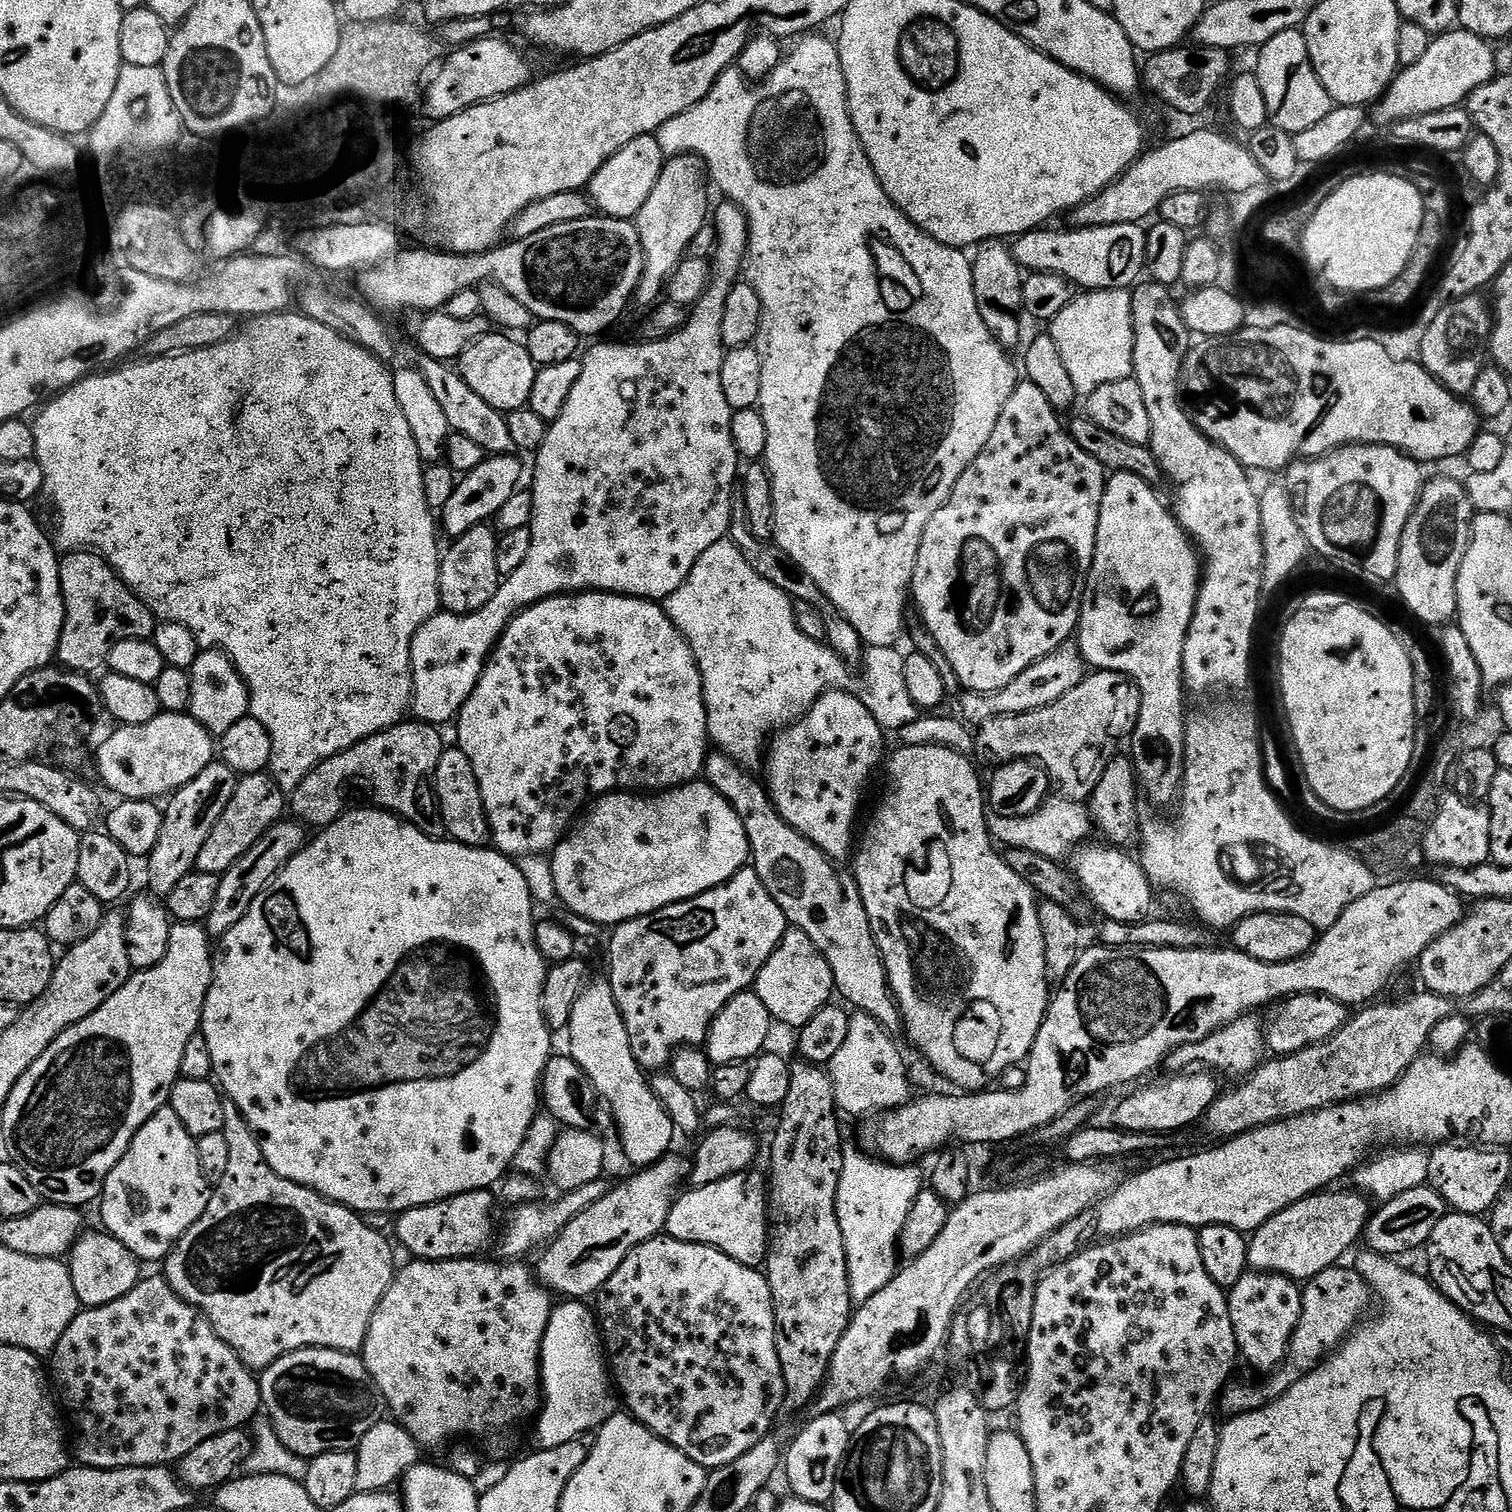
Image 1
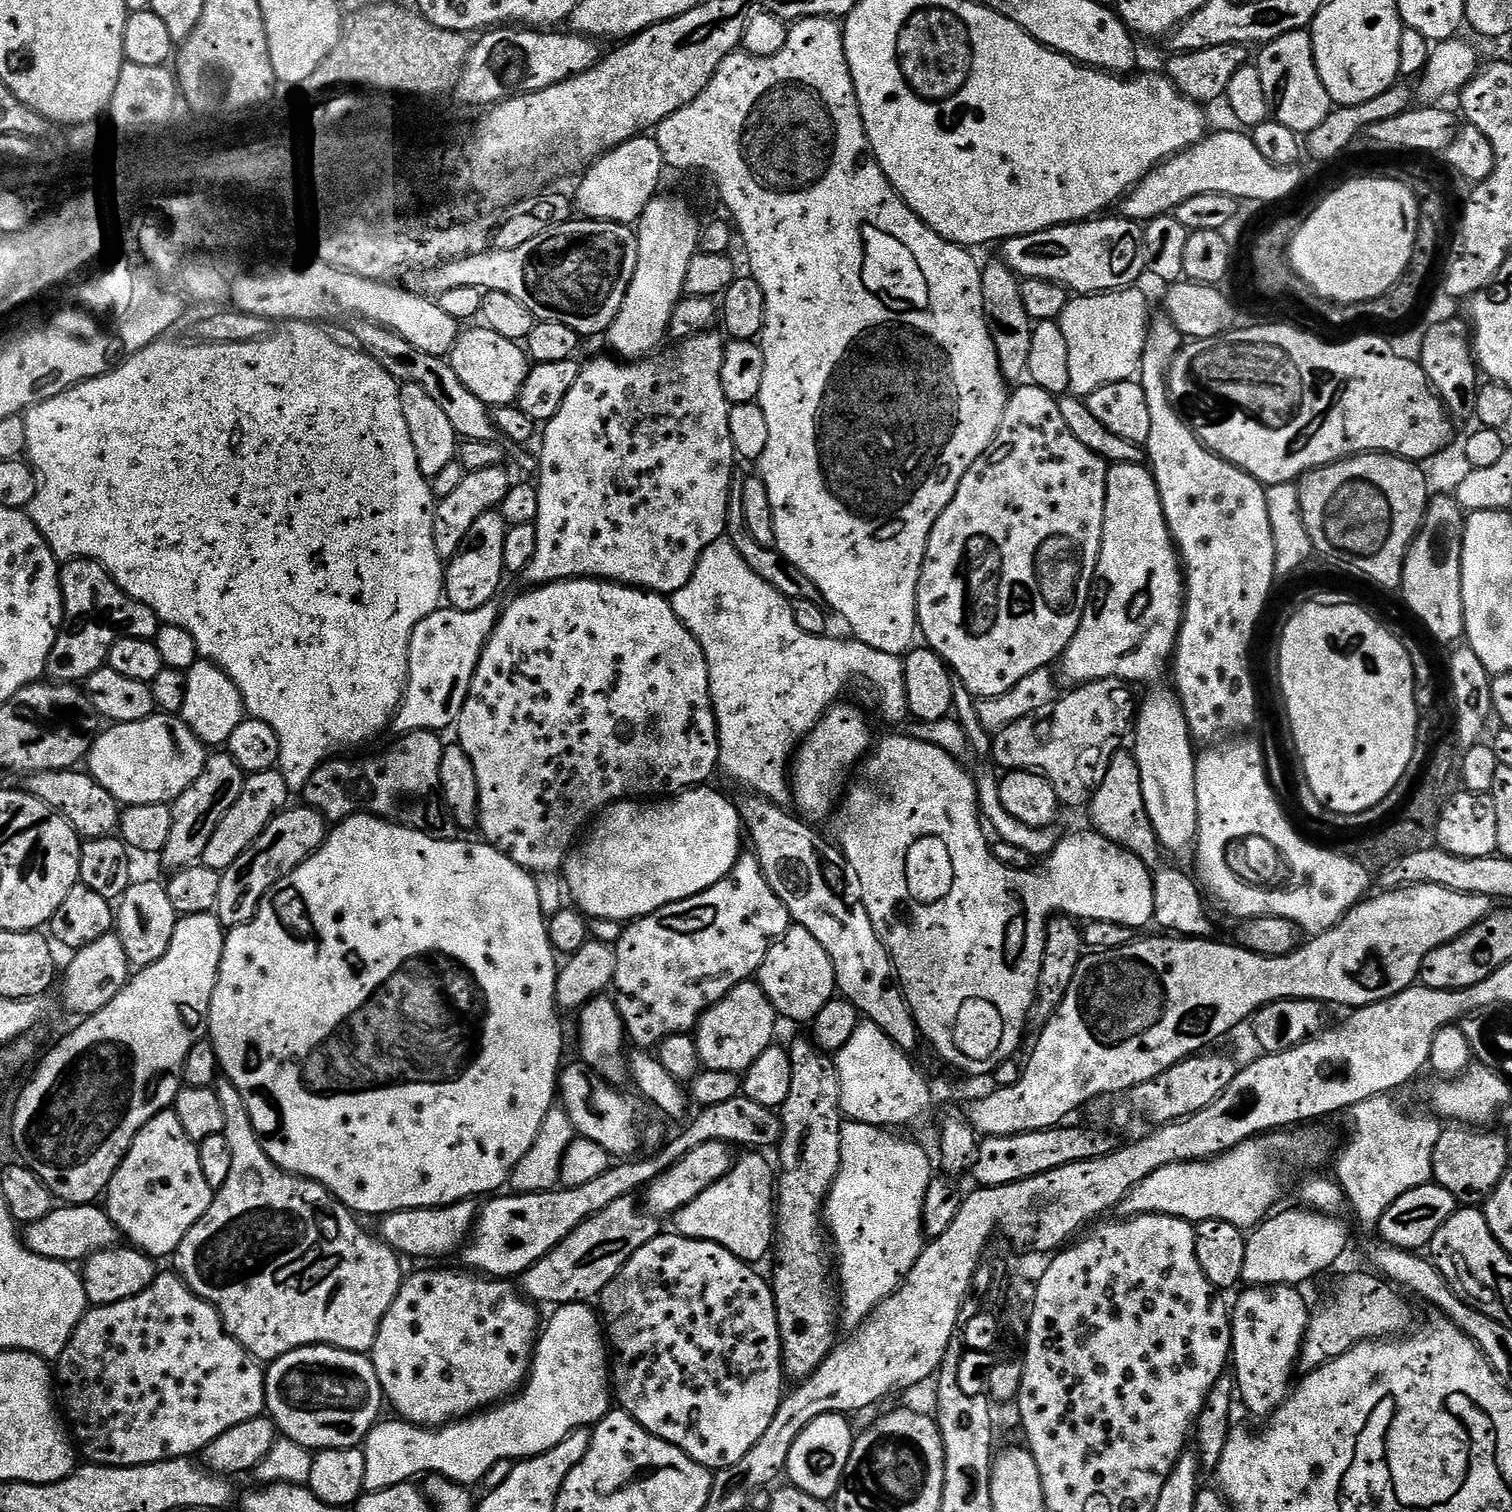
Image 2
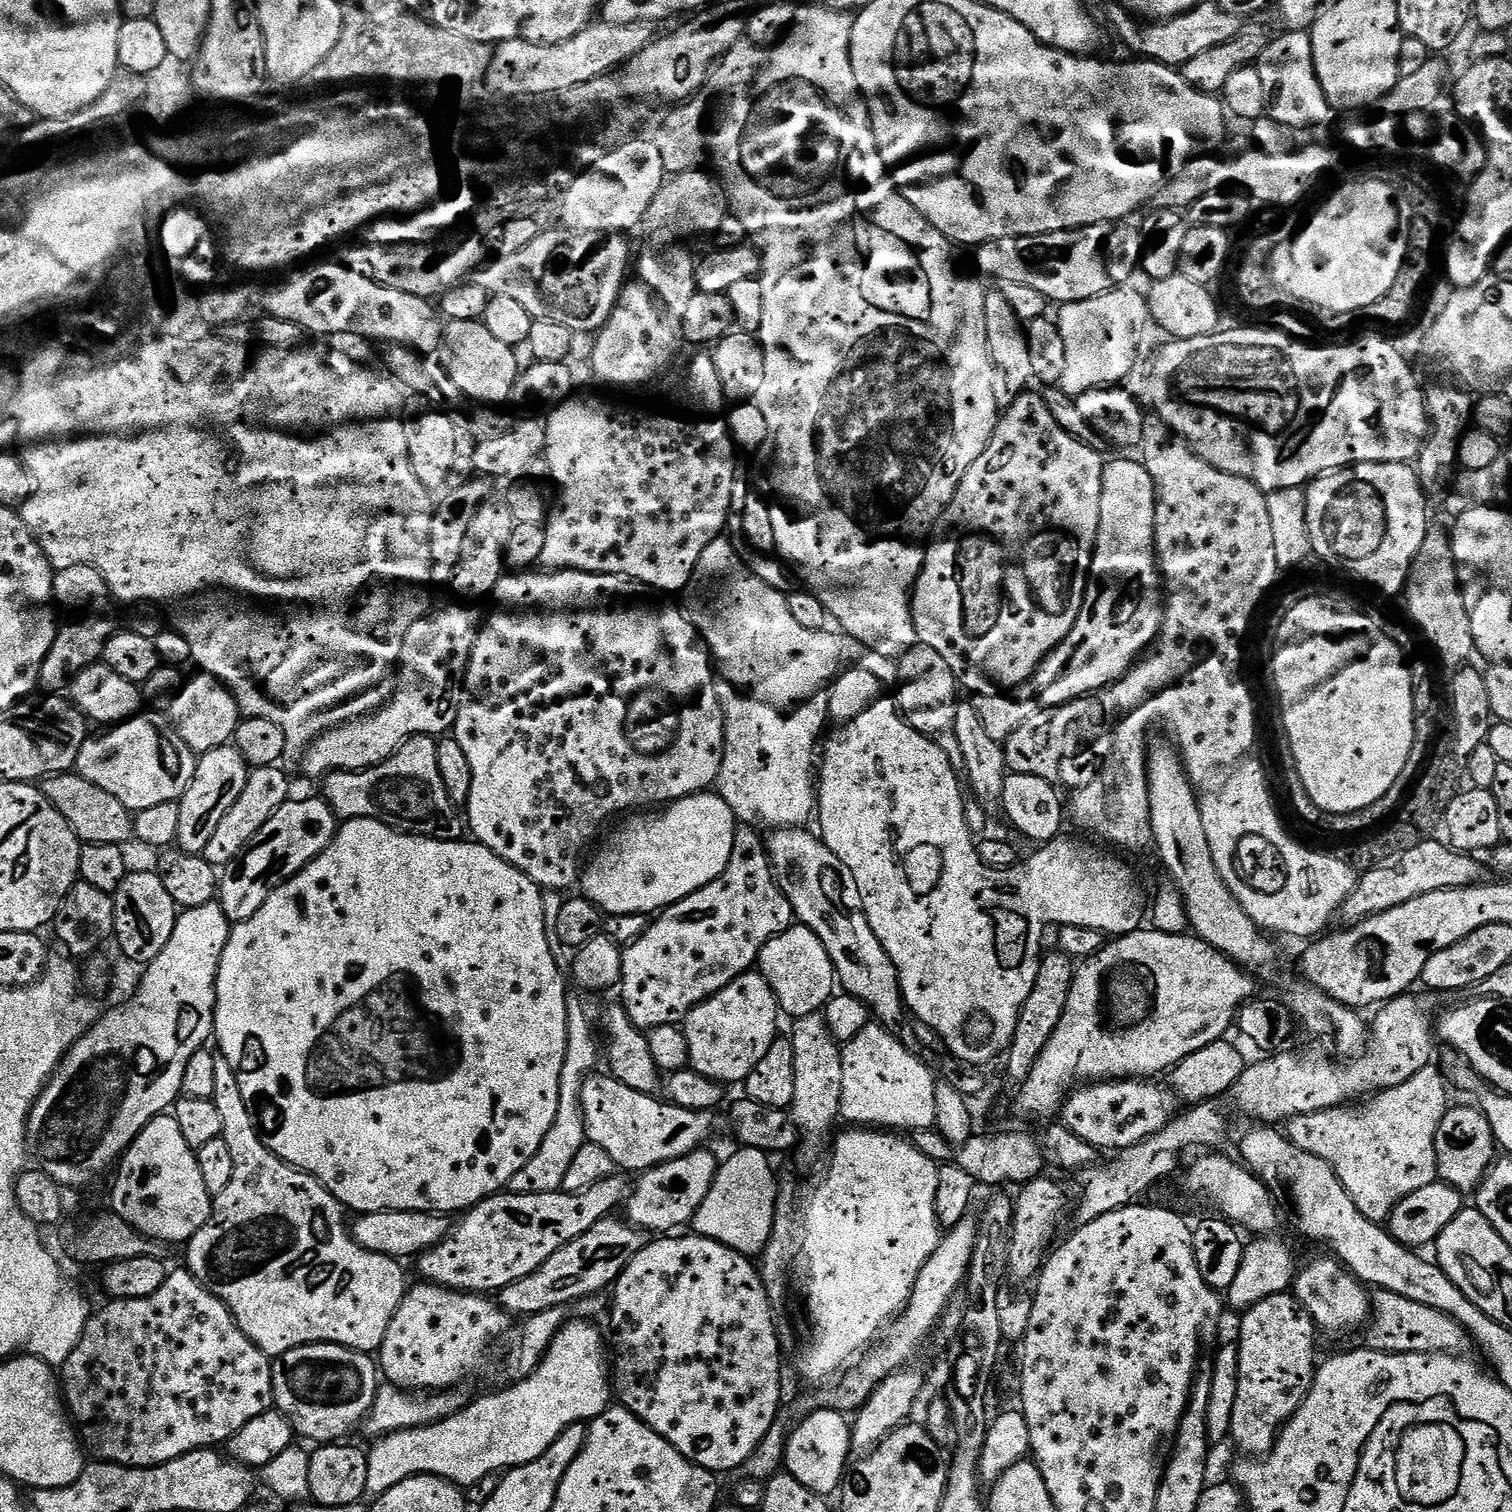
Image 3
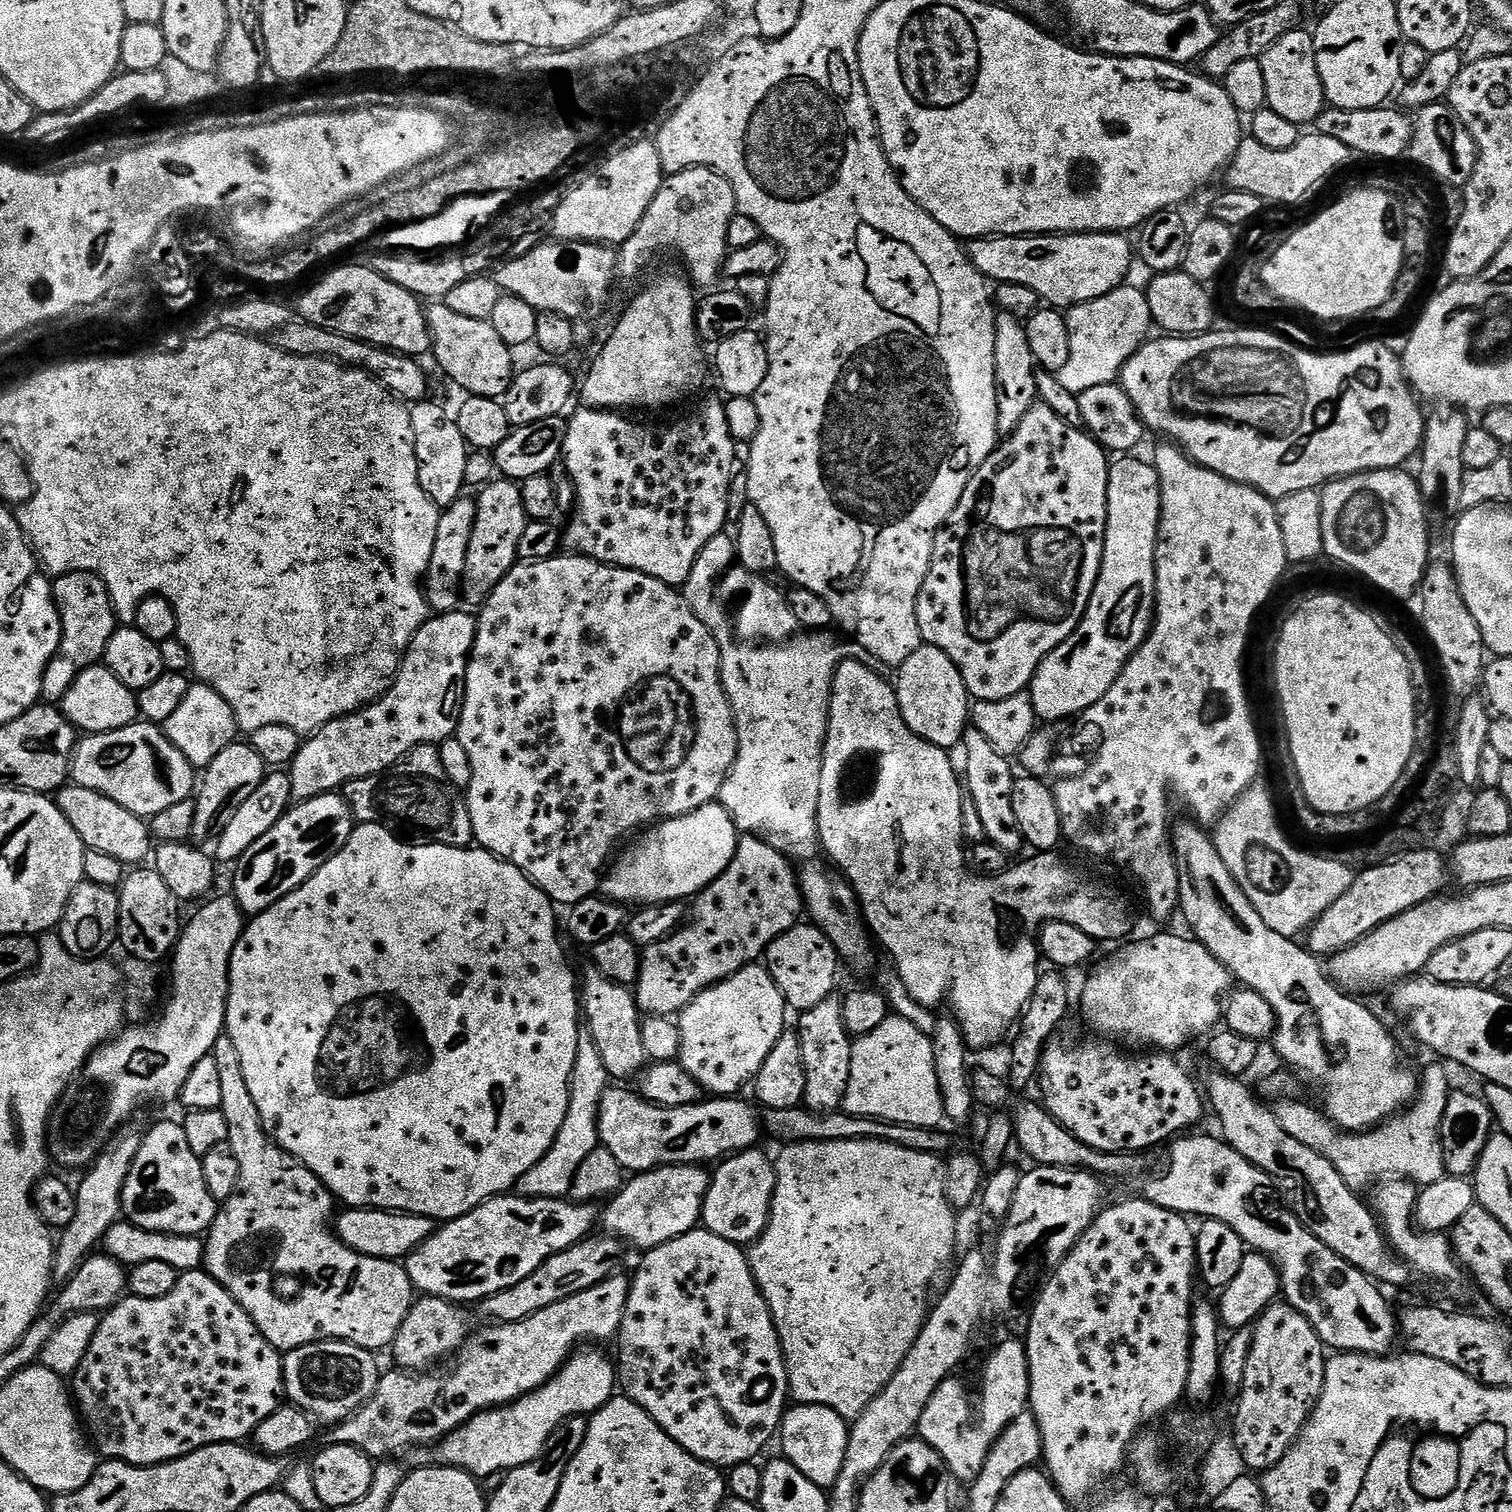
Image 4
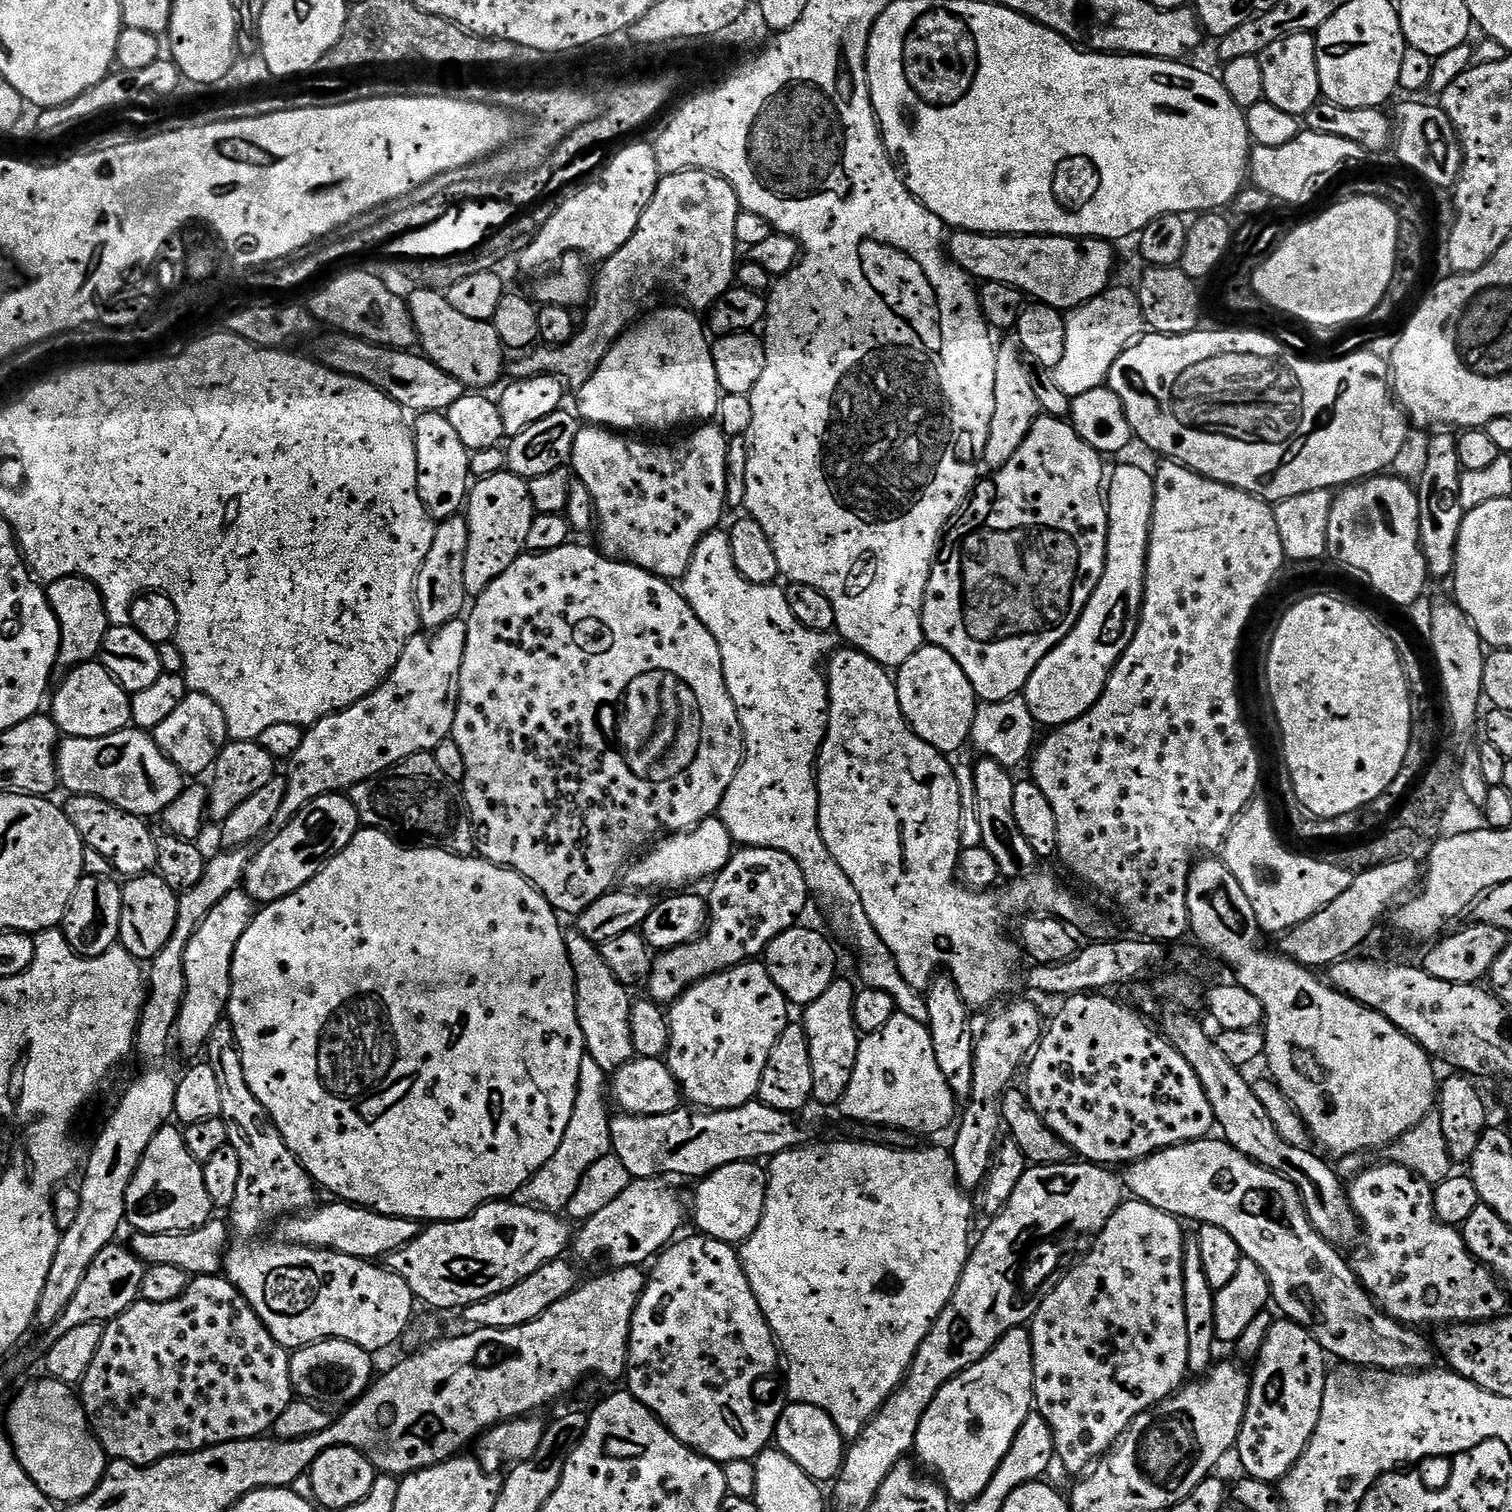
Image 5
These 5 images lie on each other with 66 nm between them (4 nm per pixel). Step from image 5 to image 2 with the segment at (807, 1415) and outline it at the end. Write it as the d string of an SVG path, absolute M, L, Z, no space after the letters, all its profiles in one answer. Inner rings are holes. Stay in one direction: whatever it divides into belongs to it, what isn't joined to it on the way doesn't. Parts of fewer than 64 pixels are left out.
M828 1412L822 1418L814 1418L802 1434L798 1434L798 1442L794 1442L790 1450L786 1476L791 1487L810 1494L810 1498L831 1501L836 1495L838 1486L844 1478L846 1462L850 1458L854 1431L848 1425L849 1417L844 1414Z

